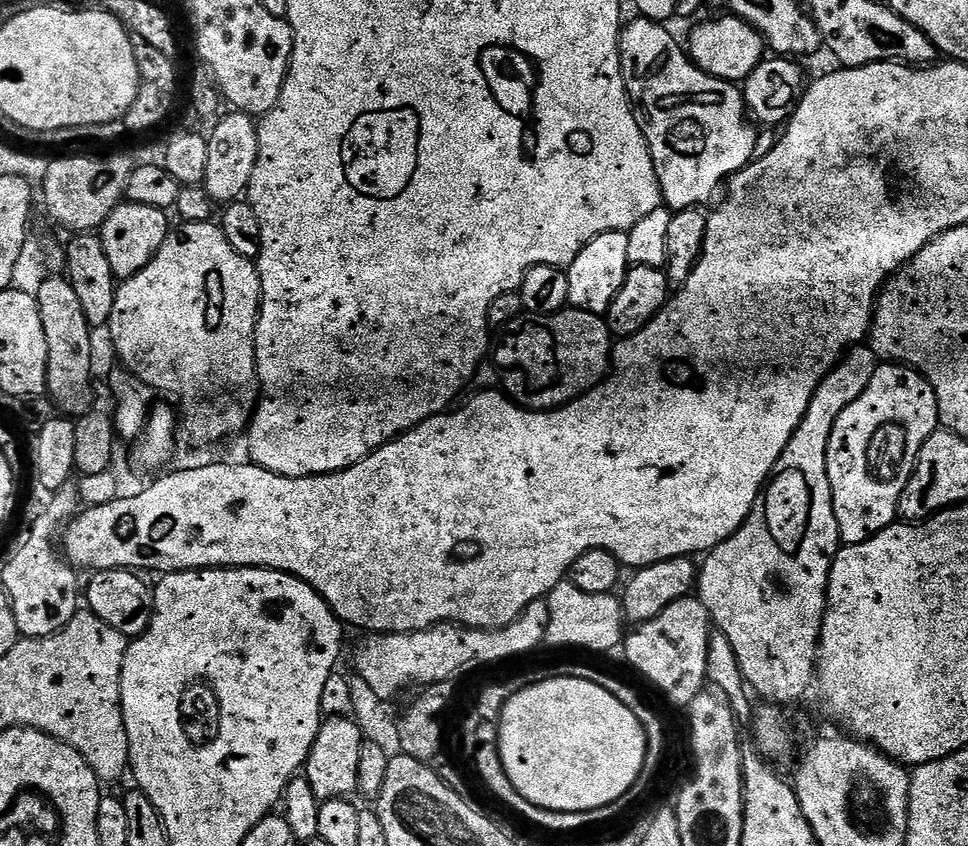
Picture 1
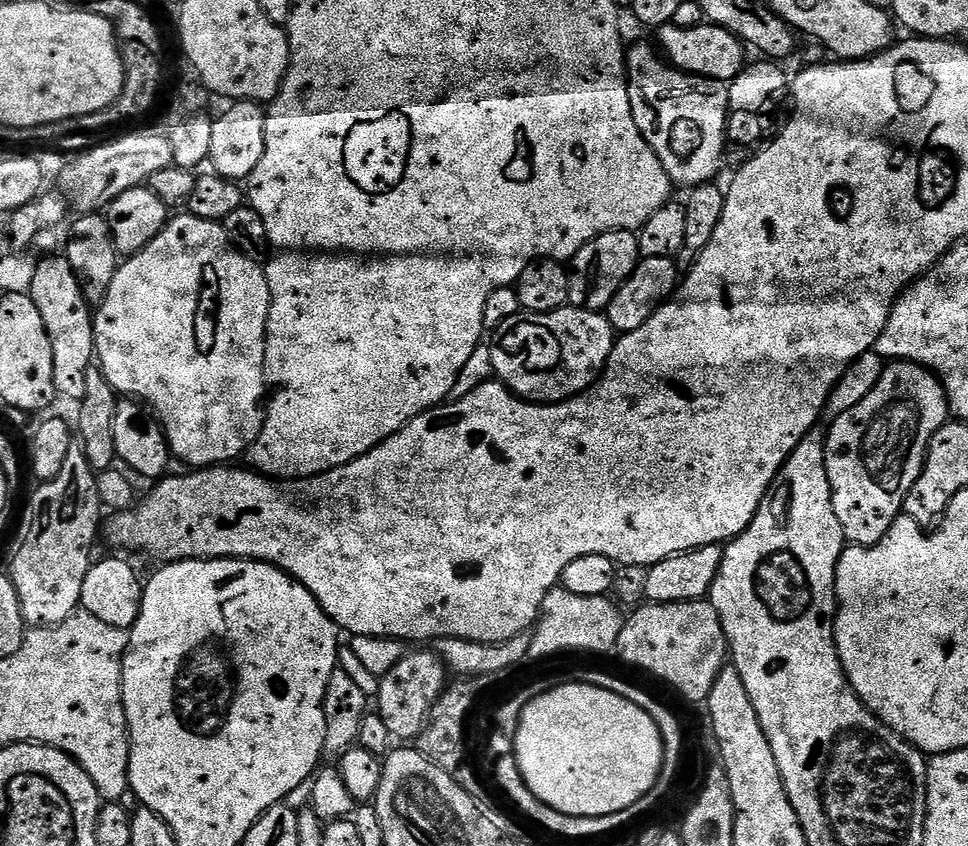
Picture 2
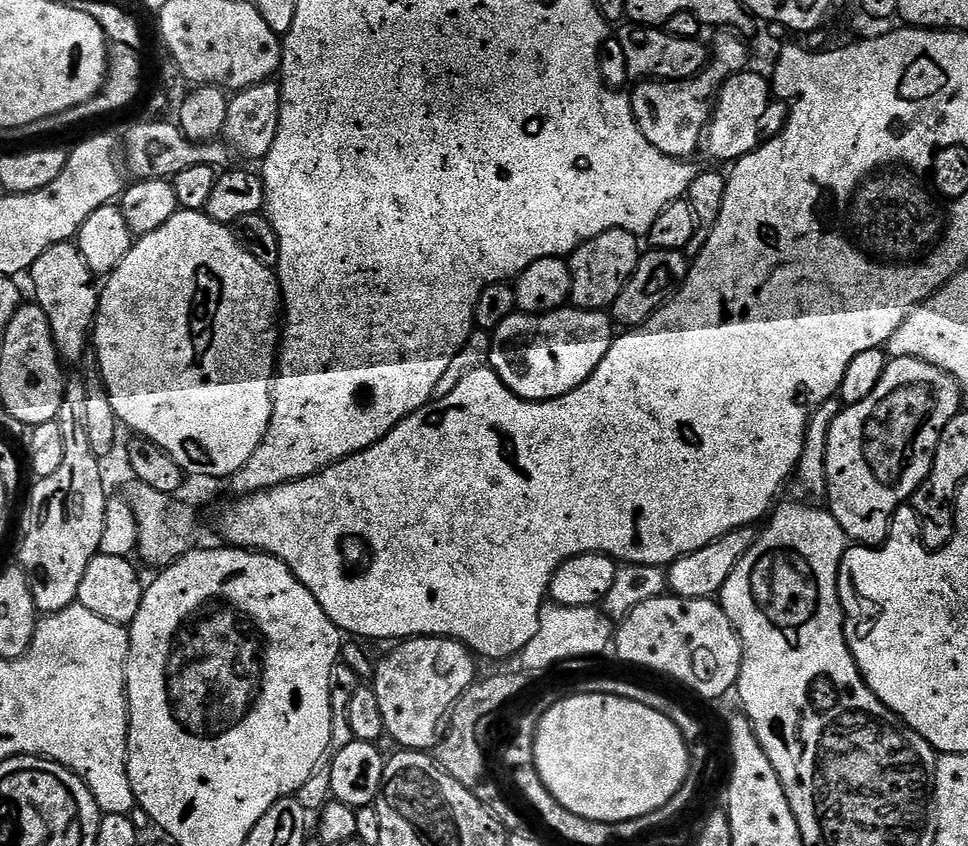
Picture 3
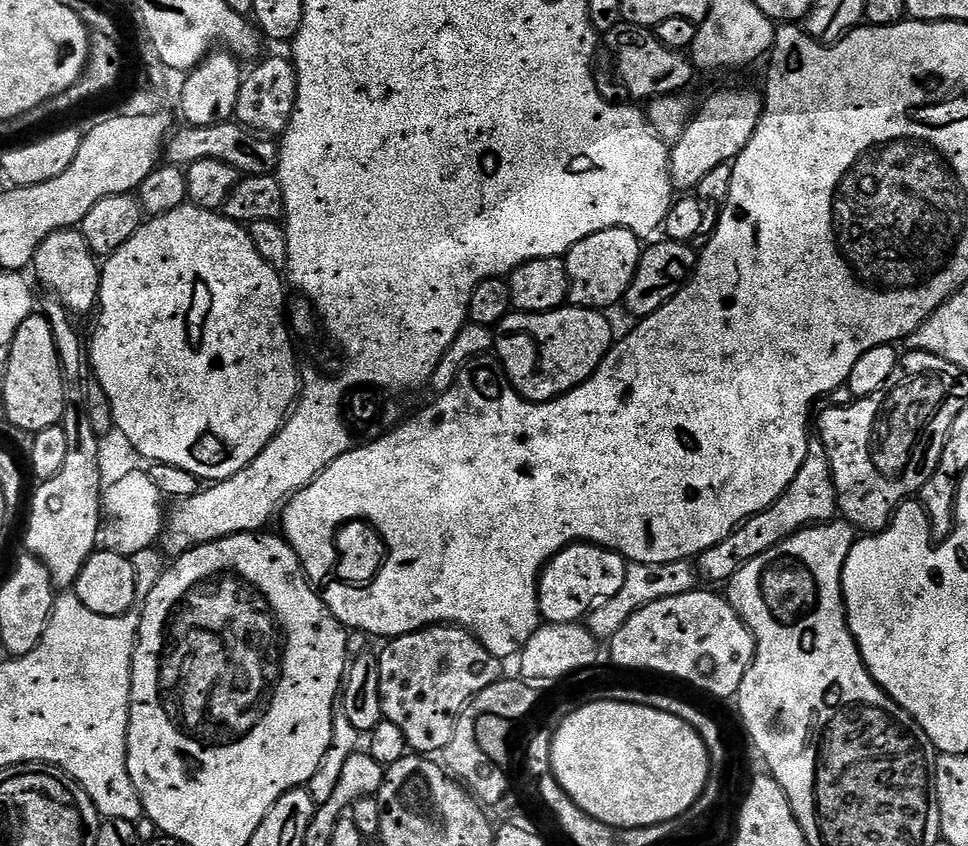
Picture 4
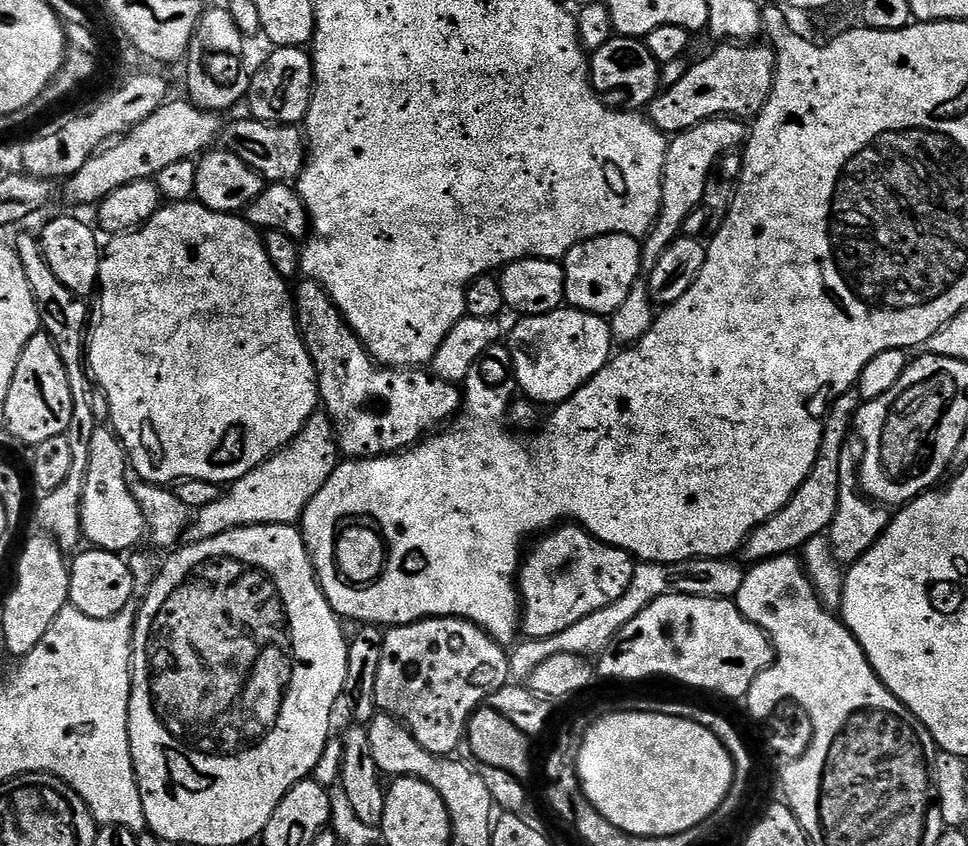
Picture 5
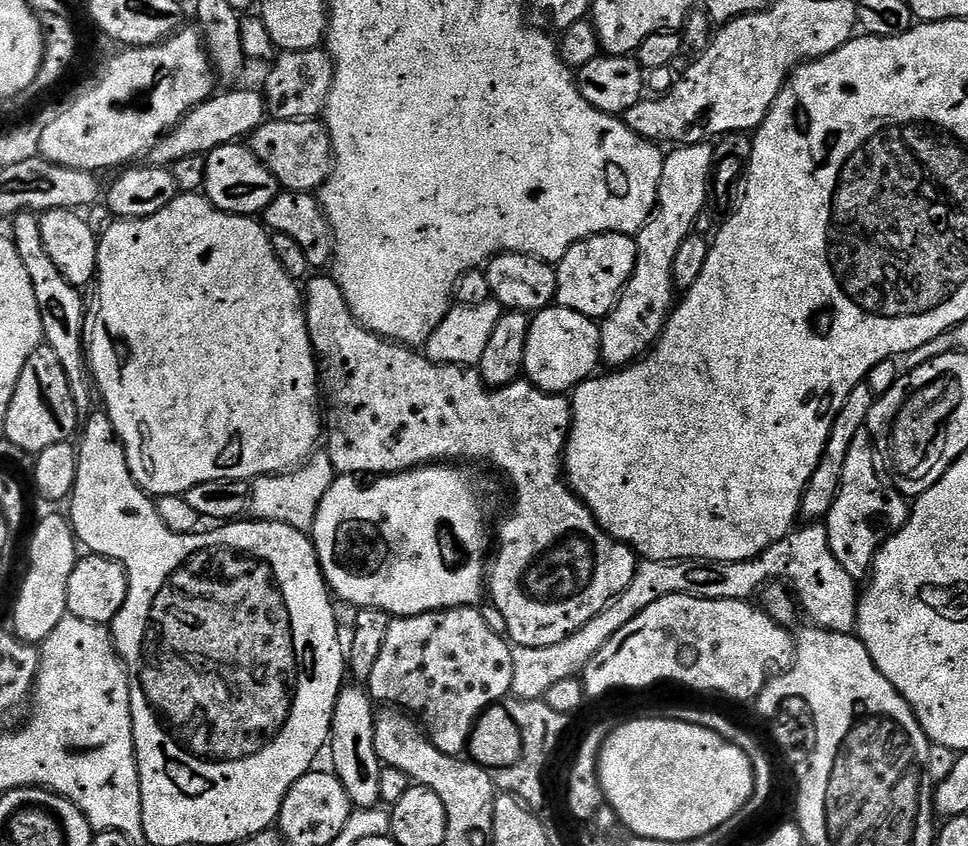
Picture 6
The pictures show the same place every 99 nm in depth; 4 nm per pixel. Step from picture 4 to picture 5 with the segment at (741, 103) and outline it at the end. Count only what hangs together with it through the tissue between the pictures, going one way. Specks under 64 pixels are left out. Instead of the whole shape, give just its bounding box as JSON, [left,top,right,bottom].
[642,116,746,266]

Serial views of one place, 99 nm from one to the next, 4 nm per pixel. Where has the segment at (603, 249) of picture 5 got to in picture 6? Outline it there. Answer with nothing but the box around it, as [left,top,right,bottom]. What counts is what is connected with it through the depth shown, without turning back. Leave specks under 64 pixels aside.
[555,232,636,318]

